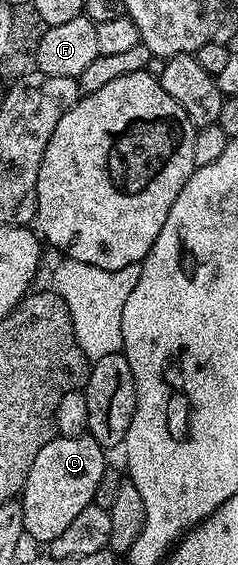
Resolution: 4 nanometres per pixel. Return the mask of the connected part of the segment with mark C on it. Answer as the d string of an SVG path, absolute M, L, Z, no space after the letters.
M89 434L68 438L58 436L40 454L36 454L36 462L32 462L32 470L28 470L26 485L22 487L20 499L24 510L24 526L26 536L29 539L39 540L42 546L49 545L50 541L60 538L68 525L79 516L80 510L84 510L89 504L93 504L96 486L100 486L100 478L108 467L107 453L98 445Z

